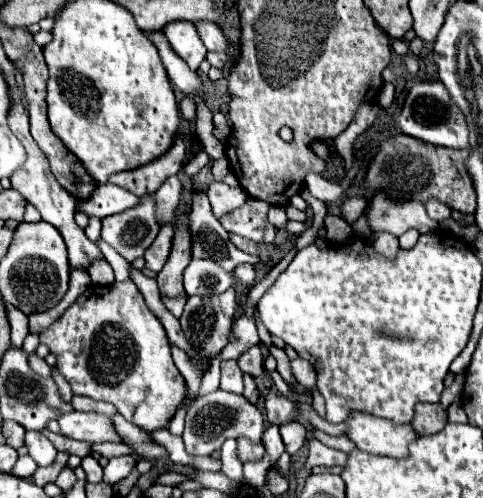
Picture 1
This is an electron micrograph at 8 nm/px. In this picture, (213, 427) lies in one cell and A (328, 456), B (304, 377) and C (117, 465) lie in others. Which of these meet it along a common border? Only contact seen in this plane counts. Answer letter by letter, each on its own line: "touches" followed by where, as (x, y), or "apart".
A: apart
B: apart
C: apart

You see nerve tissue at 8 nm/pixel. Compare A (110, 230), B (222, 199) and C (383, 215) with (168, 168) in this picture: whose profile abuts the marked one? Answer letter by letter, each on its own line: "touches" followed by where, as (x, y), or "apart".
A: touches (146, 194)
B: apart
C: apart

